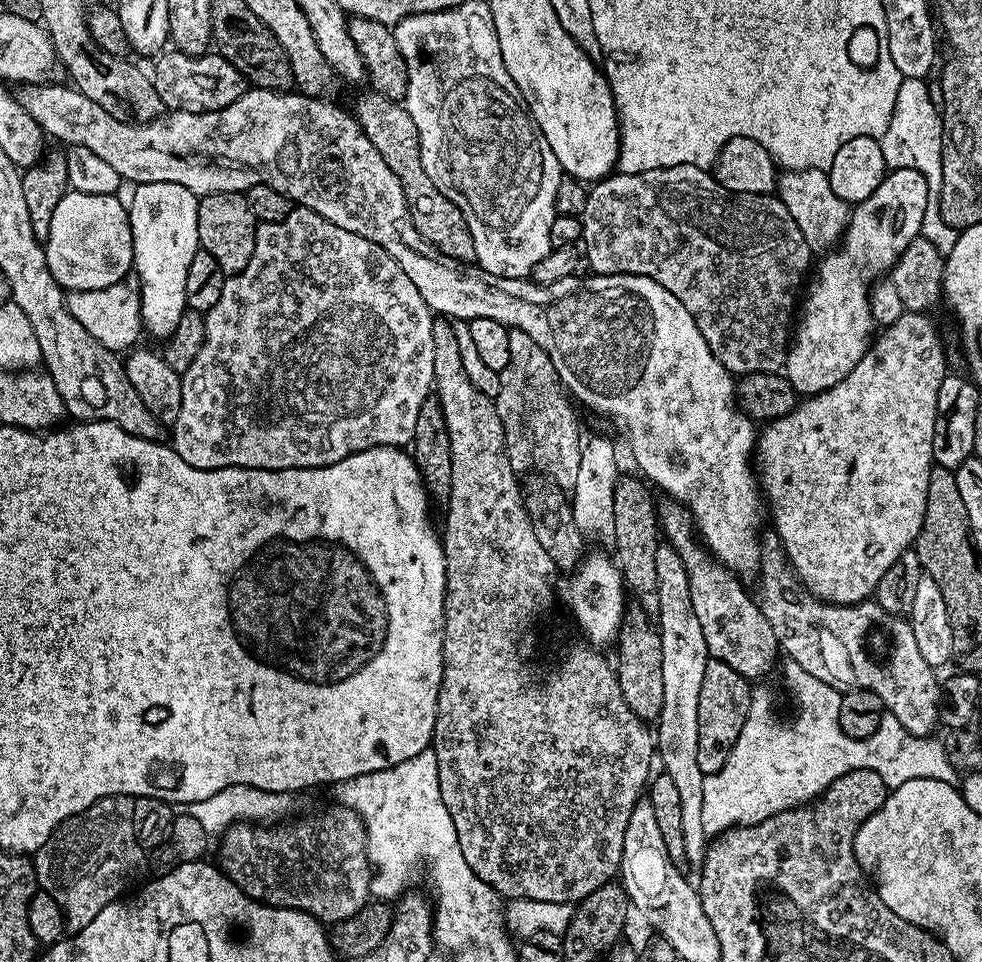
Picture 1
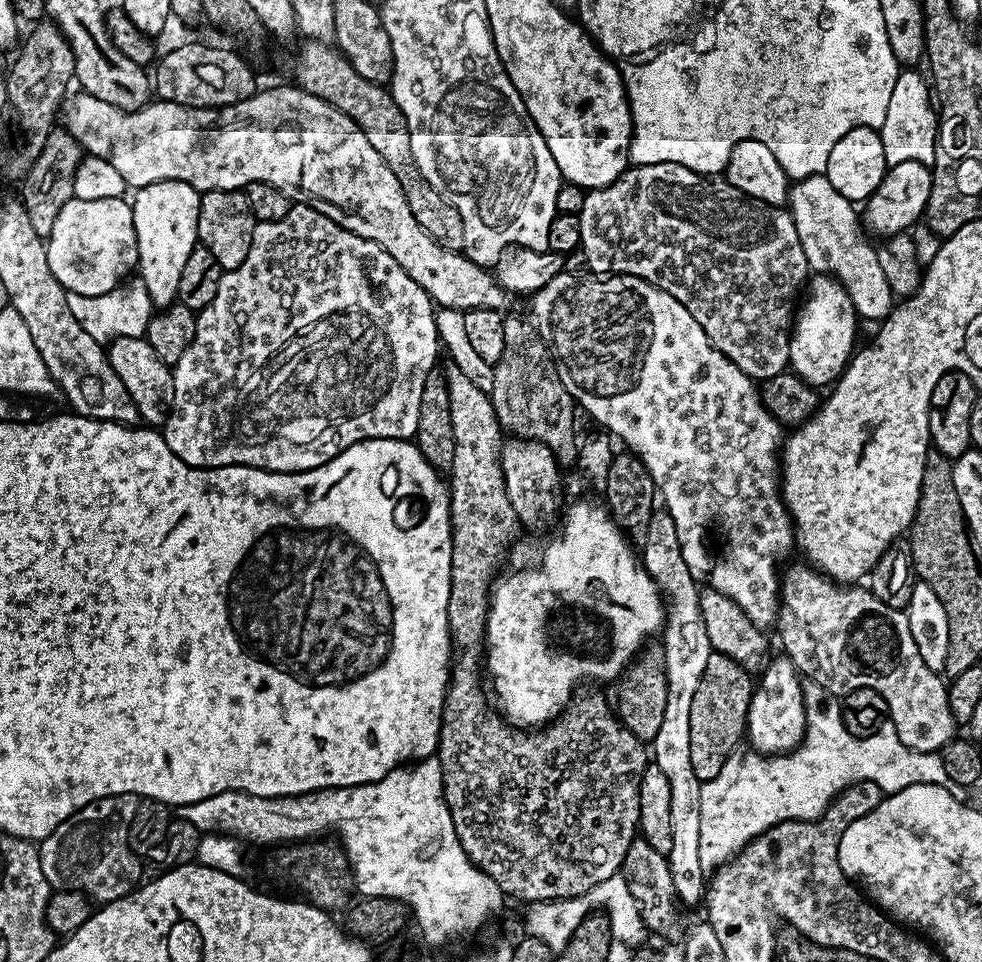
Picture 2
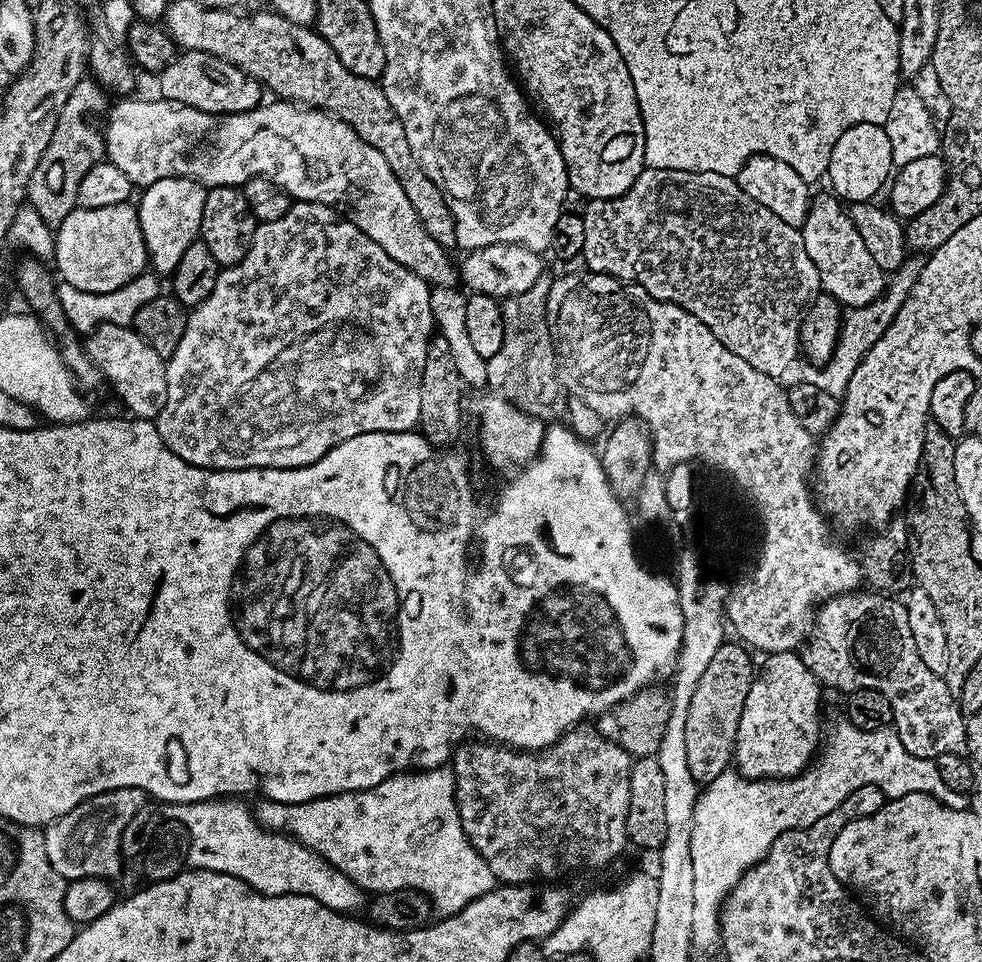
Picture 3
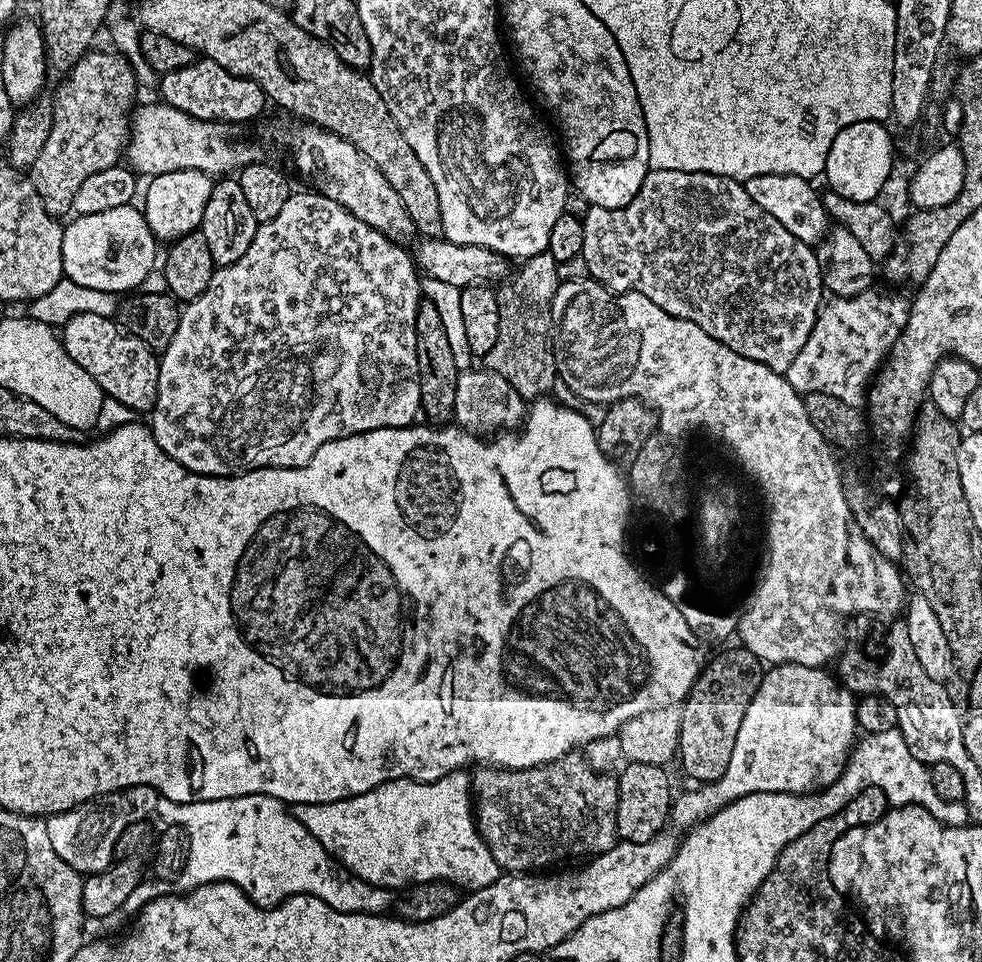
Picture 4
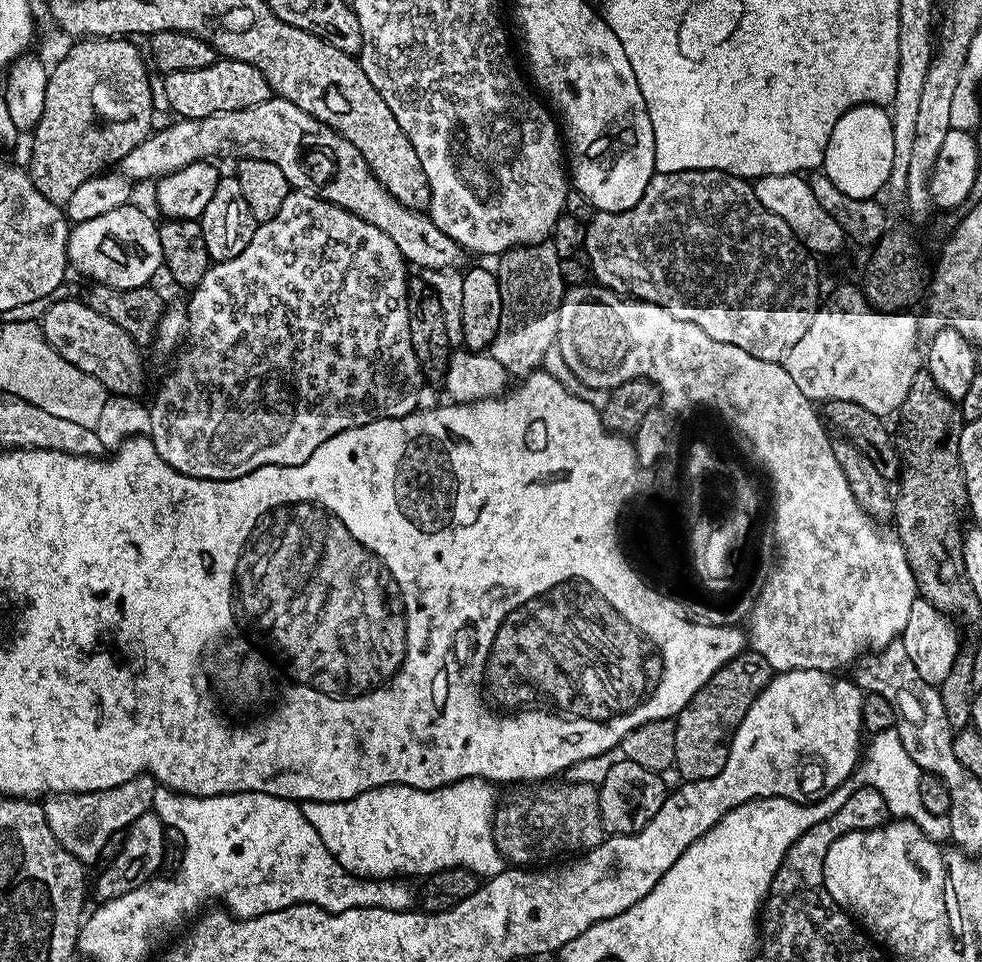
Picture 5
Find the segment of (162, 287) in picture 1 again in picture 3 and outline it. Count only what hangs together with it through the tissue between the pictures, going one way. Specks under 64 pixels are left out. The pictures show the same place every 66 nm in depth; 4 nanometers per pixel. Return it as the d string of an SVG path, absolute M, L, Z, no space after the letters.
M162 178L158 182L147 185L141 192L144 193L140 196L138 211L140 213L142 234L148 251L148 264L152 272L168 278L171 277L172 272L178 266L178 258L182 258L182 254L186 254L186 246L193 244L200 235L202 210L208 193L204 185L190 178Z

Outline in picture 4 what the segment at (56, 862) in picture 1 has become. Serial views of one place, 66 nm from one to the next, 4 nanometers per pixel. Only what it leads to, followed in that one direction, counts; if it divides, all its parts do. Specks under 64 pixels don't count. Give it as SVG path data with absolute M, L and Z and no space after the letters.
M139 784L129 788L120 788L116 792L107 792L76 805L75 808L58 812L47 817L46 823L50 834L50 843L54 845L54 854L66 862L66 866L81 874L104 872L111 868L116 856L116 843L126 830L126 826L147 821L155 813L158 802L162 799L148 784Z

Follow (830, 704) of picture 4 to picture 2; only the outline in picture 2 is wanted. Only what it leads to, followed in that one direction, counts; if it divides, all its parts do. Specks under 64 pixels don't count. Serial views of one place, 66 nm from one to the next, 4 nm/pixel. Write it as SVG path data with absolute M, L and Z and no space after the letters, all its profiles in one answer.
M786 658L769 659L767 668L759 673L758 683L755 685L748 711L748 727L746 729L747 739L752 740L753 744L761 753L764 754L783 754L797 748L802 742L804 731L806 730L806 710L804 709L804 685L802 677L797 672L796 667Z

